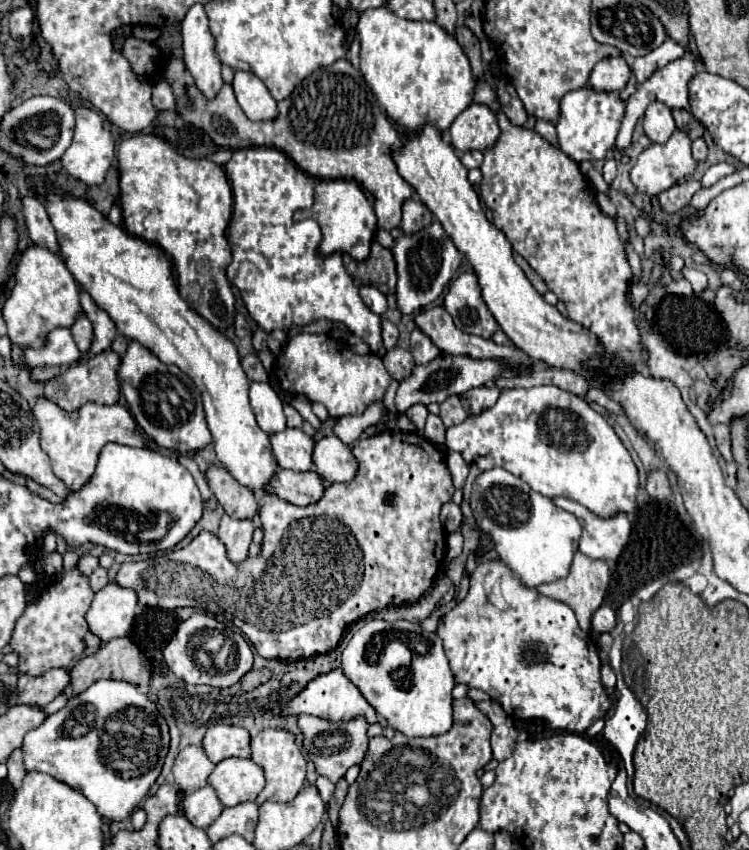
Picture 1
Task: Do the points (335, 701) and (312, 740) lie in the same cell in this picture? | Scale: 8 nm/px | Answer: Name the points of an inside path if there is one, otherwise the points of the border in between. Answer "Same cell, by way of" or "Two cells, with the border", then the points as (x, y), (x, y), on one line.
Two cells, with the border (297, 716), (301, 714), (312, 714), (313, 716), (323, 717), (325, 720), (332, 721), (351, 720), (352, 717), (364, 716), (370, 722), (370, 724)

